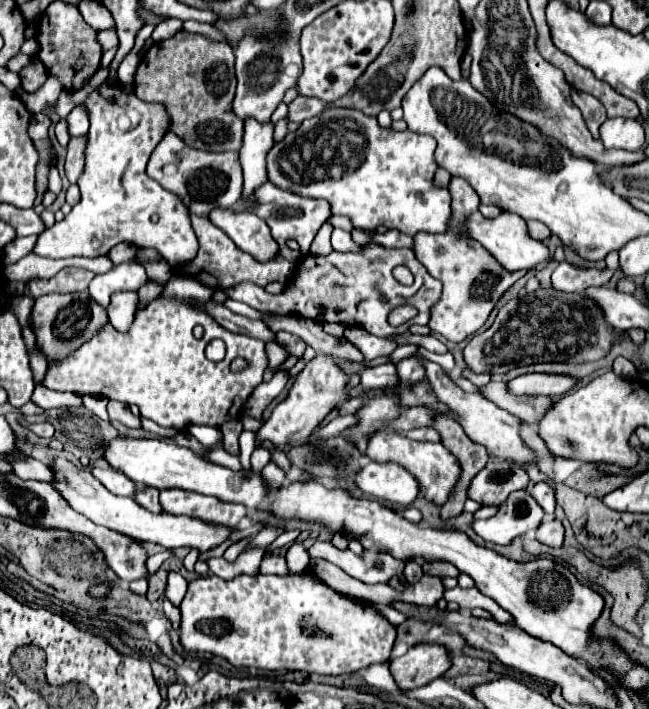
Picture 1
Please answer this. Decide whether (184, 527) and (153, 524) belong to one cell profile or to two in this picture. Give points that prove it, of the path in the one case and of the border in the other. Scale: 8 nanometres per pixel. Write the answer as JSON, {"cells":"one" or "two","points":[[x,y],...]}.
{"cells":"one","points":[[169,533]]}

